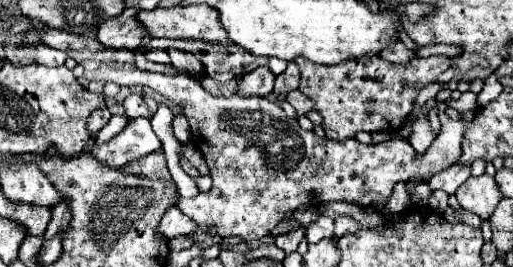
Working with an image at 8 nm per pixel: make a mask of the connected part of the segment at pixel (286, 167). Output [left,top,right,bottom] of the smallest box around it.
[44,30,464,242]

